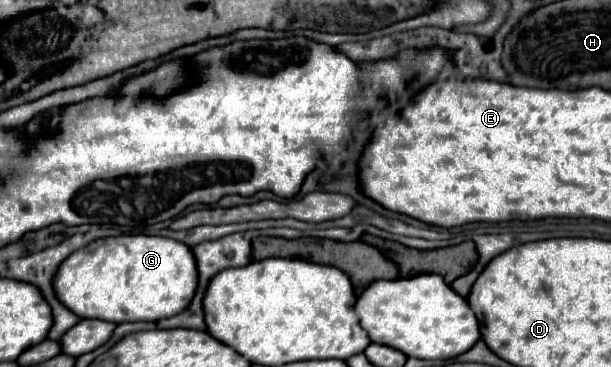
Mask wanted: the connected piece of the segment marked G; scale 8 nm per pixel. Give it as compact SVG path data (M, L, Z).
M118 235L118 237L102 237L86 247L74 251L66 257L54 279L52 287L60 303L64 303L72 313L82 319L102 319L110 323L126 323L126 321L158 321L162 317L172 317L190 305L196 289L196 261L190 253L190 247L180 241L168 237L154 235Z

